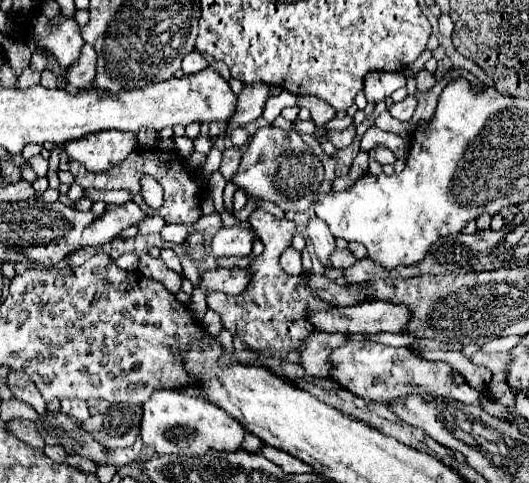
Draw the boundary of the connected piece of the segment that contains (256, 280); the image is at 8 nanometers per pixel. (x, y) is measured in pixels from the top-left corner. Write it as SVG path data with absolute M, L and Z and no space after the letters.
M255 209L249 217L251 227L261 237L261 243L265 245L265 251L259 257L253 257L247 271L251 273L251 281L247 289L239 295L209 295L207 305L215 313L219 313L223 327L235 337L241 337L241 341L251 347L253 351L265 351L275 349L281 355L287 351L299 351L305 345L305 339L315 333L313 323L309 321L309 313L315 313L319 309L333 309L333 303L323 301L317 297L307 283L307 277L291 277L287 275L281 265L279 257L285 249L291 247L291 237L297 229L295 221L289 219L275 219L271 213L265 213L263 209Z

